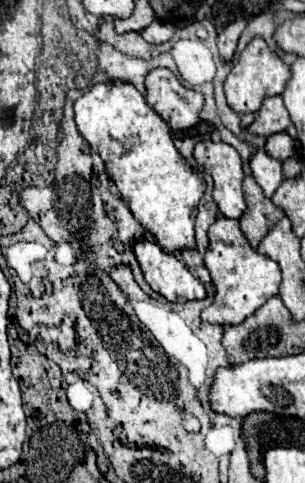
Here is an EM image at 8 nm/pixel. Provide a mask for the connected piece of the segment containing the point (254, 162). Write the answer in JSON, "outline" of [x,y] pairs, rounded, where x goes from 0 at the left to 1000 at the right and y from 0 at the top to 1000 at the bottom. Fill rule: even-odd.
{"outline":[[[843,311],[843,319],[823,327],[816,335],[823,356],[836,377],[856,385],[862,402],[875,410],[895,406],[895,398],[915,389],[915,381],[928,377],[928,360],[921,360],[921,335],[895,331],[889,323],[875,323],[862,311]]]}

